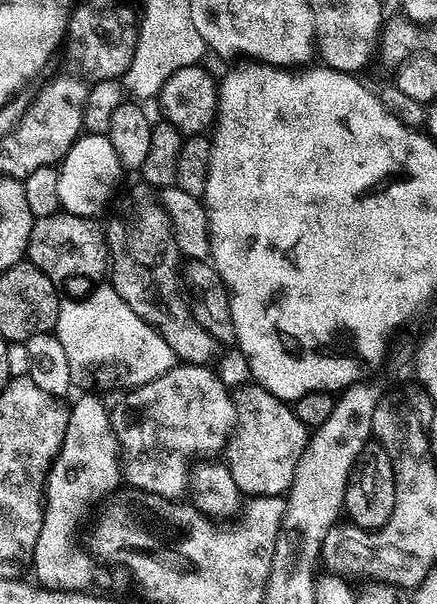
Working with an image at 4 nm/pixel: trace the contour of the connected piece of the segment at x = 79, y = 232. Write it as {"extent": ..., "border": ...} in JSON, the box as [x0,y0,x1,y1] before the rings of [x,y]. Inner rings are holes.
{"extent":[28,212,107,284],"border":[[[58,212],[38,218],[31,228],[28,261],[39,268],[51,281],[64,284],[68,278],[97,278],[107,270],[105,236],[100,225],[91,218]]]}

